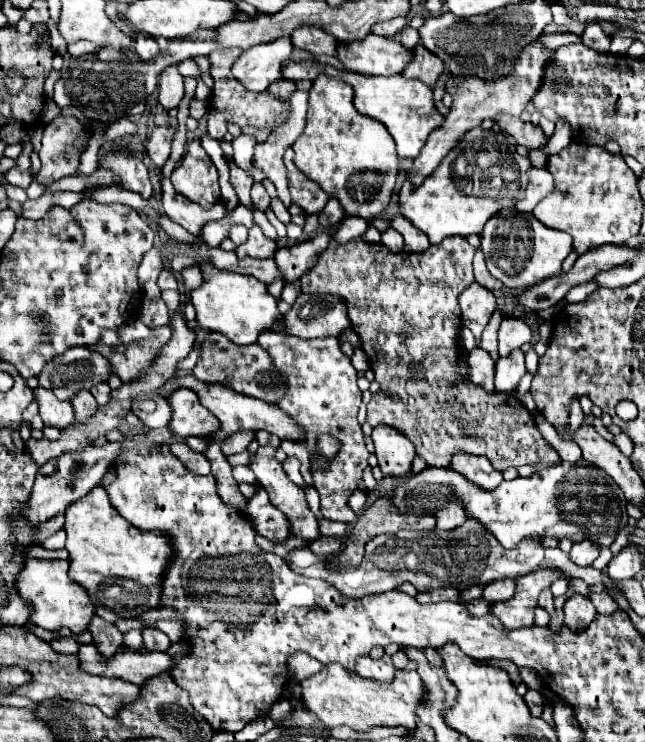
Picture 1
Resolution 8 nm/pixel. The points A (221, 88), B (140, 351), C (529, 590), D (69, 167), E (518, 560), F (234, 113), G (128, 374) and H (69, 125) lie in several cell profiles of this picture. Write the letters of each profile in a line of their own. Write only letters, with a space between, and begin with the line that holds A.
A F
B G
C
D H
E

